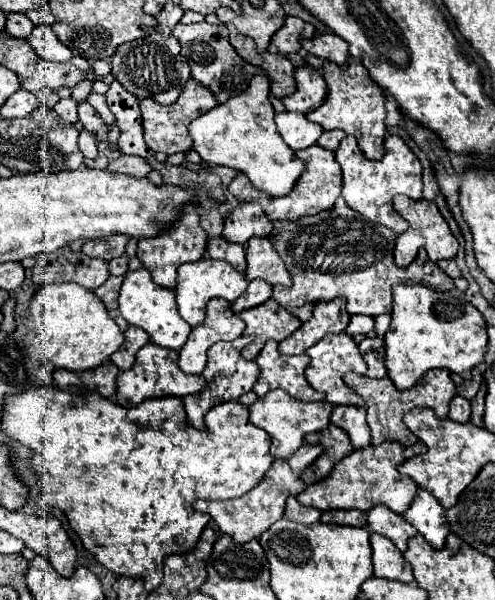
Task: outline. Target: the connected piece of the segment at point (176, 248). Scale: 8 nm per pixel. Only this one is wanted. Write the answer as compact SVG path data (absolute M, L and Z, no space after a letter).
M186 213L180 217L180 221L170 231L164 231L154 239L138 241L138 259L150 271L154 283L158 283L160 287L174 289L176 287L176 269L186 261L198 261L204 257L208 233L204 229L200 229L198 221L200 221L198 213Z

